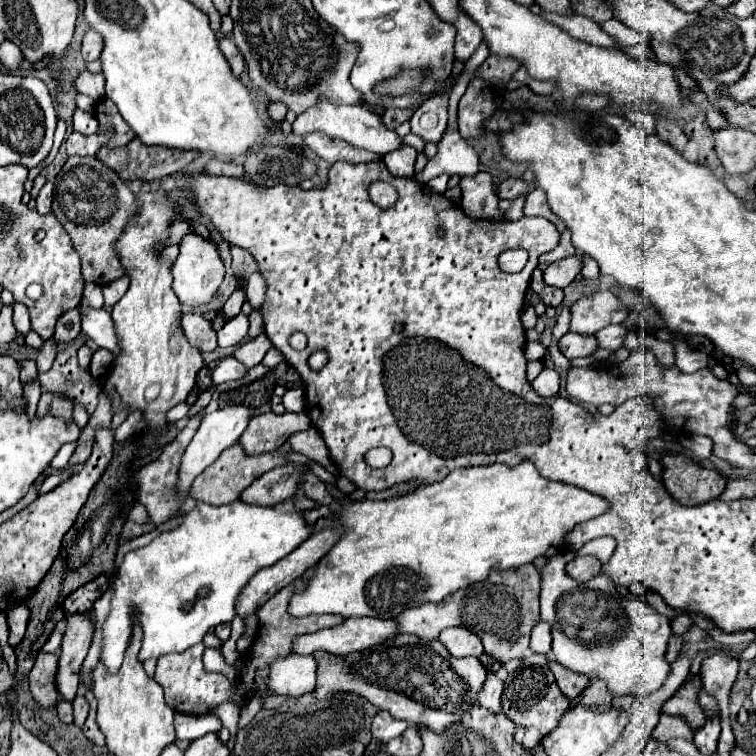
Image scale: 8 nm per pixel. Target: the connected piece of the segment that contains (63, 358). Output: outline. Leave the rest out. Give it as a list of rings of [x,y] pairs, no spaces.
[[[79,335],[75,341],[71,341],[65,349],[61,349],[53,361],[53,367],[43,373],[43,389],[63,393],[73,403],[85,405],[89,415],[97,407],[97,397],[101,392],[99,383],[91,377],[91,373],[83,371],[77,363],[77,349],[79,343],[85,343],[87,337]]]

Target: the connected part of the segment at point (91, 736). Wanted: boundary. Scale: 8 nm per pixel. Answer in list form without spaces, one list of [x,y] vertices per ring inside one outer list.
[[[87,691],[87,695],[85,695],[85,699],[89,701],[89,717],[87,717],[87,721],[85,721],[85,725],[81,727],[83,729],[83,733],[85,733],[85,737],[91,741],[91,743],[95,743],[95,745],[105,745],[105,737],[103,737],[103,733],[99,731],[99,727],[97,727],[97,721],[95,721],[95,713],[97,713],[97,701],[95,701],[95,695],[91,693],[91,691]]]

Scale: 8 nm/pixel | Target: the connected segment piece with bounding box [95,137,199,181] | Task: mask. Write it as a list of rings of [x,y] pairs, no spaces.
[[[135,137],[129,145],[125,147],[117,147],[117,149],[111,149],[111,147],[101,147],[97,151],[97,159],[103,161],[105,165],[109,165],[109,169],[113,169],[115,173],[119,173],[119,177],[127,179],[127,181],[133,181],[133,179],[143,179],[143,181],[159,181],[163,177],[169,177],[173,173],[177,173],[179,169],[183,169],[185,165],[189,165],[199,153],[195,151],[181,151],[181,149],[167,149],[167,147],[161,147],[161,145],[143,145],[139,141],[139,137]]]

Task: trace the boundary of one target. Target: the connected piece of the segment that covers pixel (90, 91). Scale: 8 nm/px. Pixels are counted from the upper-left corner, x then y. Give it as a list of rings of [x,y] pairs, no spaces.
[[[83,71],[77,79],[77,89],[83,95],[93,97],[95,101],[105,97],[105,77],[103,75],[93,75],[89,71]]]

